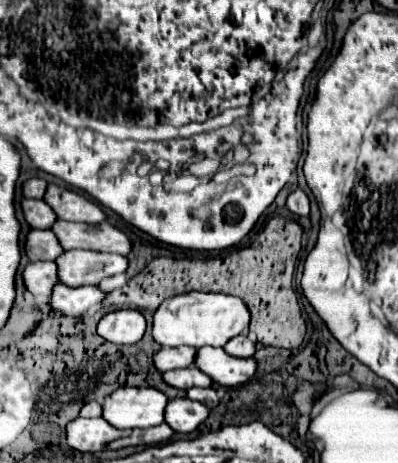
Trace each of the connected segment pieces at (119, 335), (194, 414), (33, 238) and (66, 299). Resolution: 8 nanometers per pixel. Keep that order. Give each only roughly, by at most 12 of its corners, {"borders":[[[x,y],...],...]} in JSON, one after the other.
{"borders":[[[140,310],[106,314],[98,334],[114,344],[136,344],[146,332]],[[190,398],[166,406],[176,432],[192,432],[208,418],[208,408]],[[30,230],[30,260],[56,260],[64,248],[52,230]],[[56,284],[50,298],[54,310],[82,316],[102,304],[98,286],[70,288]]]}

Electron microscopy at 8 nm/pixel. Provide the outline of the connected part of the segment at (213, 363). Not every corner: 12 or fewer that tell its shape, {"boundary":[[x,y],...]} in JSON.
{"boundary":[[200,348],[196,366],[222,386],[246,384],[256,358]]}

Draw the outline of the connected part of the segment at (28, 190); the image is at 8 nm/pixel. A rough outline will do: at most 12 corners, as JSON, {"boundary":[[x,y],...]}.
{"boundary":[[30,178],[22,184],[24,198],[44,198],[46,180]]}

